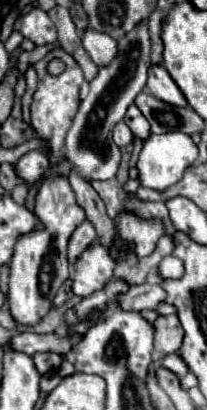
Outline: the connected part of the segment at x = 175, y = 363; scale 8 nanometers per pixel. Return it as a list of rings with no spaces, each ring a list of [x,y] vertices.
[[[178,353],[166,355],[166,357],[164,357],[164,361],[162,361],[162,367],[170,369],[170,371],[172,371],[172,373],[176,373],[178,377],[184,377],[184,375],[188,373],[188,367],[186,367],[186,363],[180,359],[180,355],[178,355]]]

